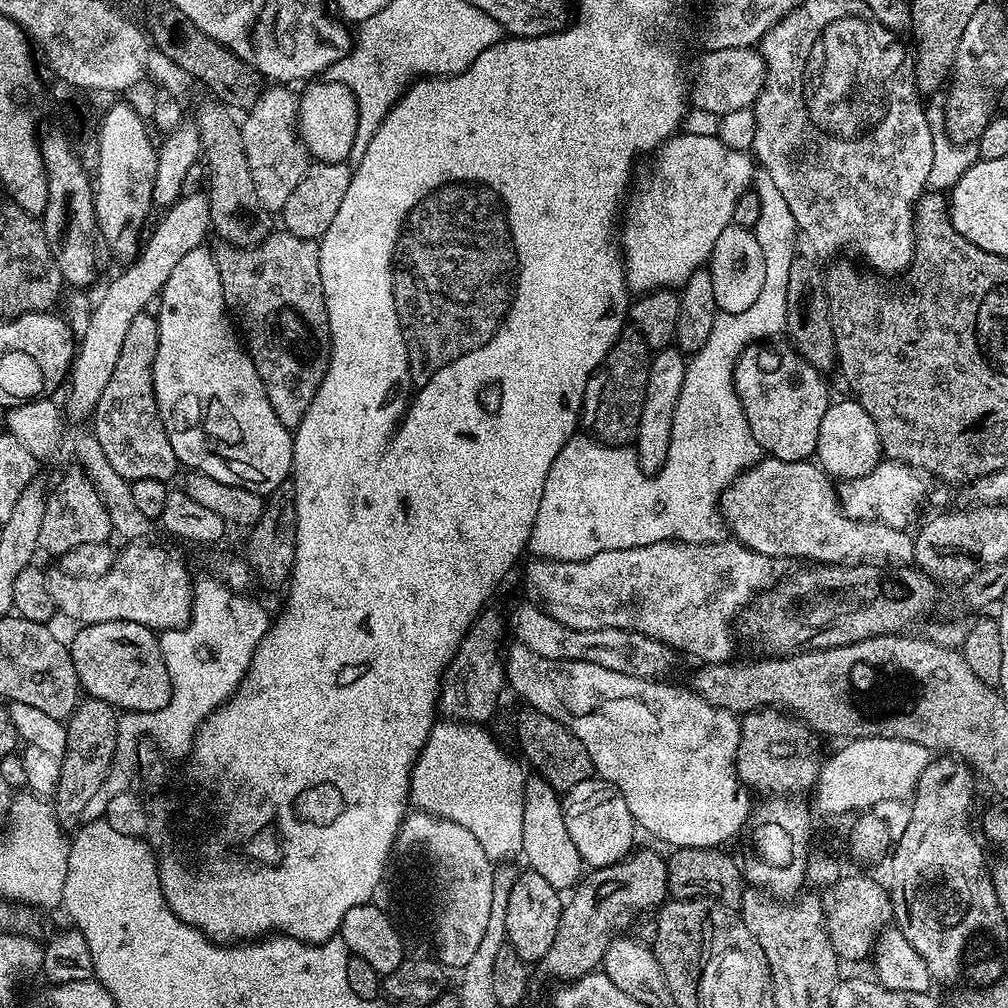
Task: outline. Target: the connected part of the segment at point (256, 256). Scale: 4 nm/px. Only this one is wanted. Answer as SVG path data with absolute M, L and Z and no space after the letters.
M278 230L257 248L240 248L223 242L217 245L211 249L211 254L222 278L224 305L248 349L248 357L258 370L258 378L262 378L262 386L266 386L266 398L270 398L278 422L295 430L310 402L314 402L314 394L318 394L318 386L322 386L322 378L332 357L332 335L320 273L320 245L315 240L298 238L285 230Z

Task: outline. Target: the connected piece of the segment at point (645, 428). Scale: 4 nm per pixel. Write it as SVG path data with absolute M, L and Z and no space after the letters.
M675 346L657 351L650 362L648 381L646 382L646 398L642 402L642 418L638 422L634 451L636 461L645 476L654 476L664 469L666 458L670 454L670 430L674 422L676 409L680 407L680 391L682 378L686 378L688 360L685 353Z

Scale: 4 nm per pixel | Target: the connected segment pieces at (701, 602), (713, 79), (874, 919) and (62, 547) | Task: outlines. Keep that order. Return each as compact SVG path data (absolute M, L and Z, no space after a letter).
M721 538L710 544L685 544L683 540L663 540L654 542L650 546L638 546L637 548L627 548L626 550L610 550L602 554L594 554L585 560L546 560L543 558L529 559L529 564L524 568L524 584L528 587L528 592L538 601L540 608L548 612L558 622L573 626L599 625L601 628L618 627L628 628L637 631L638 634L648 635L650 638L660 640L663 644L668 644L677 653L685 652L688 656L697 656L704 664L723 664L729 659L732 648L728 645L728 623L732 620L732 615L739 613L753 599L756 594L756 584L764 580L760 576L760 560L752 560L748 556L748 548L735 538Z
M755 47L734 48L724 50L705 51L704 57L696 64L696 69L690 72L690 104L692 108L708 110L720 117L731 114L743 108L752 108L755 105L758 94L764 85L764 79L768 71L765 60L760 57L759 51Z
M844 876L828 893L823 893L824 921L837 957L864 960L873 955L880 933L893 923L892 898L887 887L868 876Z
M83 471L68 472L56 484L56 489L47 493L42 514L42 530L38 530L39 551L49 552L59 558L74 546L103 544L113 535L110 514L100 492Z

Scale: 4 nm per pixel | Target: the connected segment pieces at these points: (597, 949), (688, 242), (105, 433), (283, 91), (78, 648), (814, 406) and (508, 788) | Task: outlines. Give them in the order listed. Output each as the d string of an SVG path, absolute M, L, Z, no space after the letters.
M650 849L633 851L624 859L607 864L605 868L592 868L571 889L566 903L560 909L558 934L550 950L546 950L542 967L556 982L569 982L597 971L604 963L604 954L613 939L623 933L624 927L635 916L651 913L665 903L669 895L667 886L667 859Z
M671 136L656 149L654 159L656 161L652 164L652 173L641 182L636 193L631 193L632 201L630 196L618 228L618 247L624 261L624 280L636 294L645 294L656 289L679 289L688 281L690 274L694 274L694 270L707 265L712 259L718 234L722 234L722 230L726 230L732 223L734 206L738 203L738 198L742 198L742 194L753 187L758 171L753 157L747 151L731 149L718 136Z
M145 314L134 318L122 342L118 366L114 366L114 374L110 374L110 382L106 382L106 390L102 390L102 398L98 398L98 406L90 420L91 431L102 446L107 461L129 482L142 478L158 478L168 482L178 469L174 446L170 446L170 438L166 438L166 426L154 394L152 367L157 354L156 316Z
M268 86L261 91L252 107L247 109L245 120L240 124L240 133L244 143L244 153L248 159L248 165L252 171L252 177L256 183L256 192L261 201L269 209L280 210L294 188L301 182L310 165L310 157L307 148L300 141L300 133L297 128L300 114L300 101L297 93L292 93L293 89L288 86Z
M115 620L86 624L75 630L77 632L73 634L68 644L68 653L74 662L74 674L78 674L81 689L91 699L111 704L113 708L123 710L125 713L157 712L168 705L172 683L170 674L166 670L166 658L162 658L160 637L153 629L142 626L138 622Z
M757 342L736 359L734 386L761 449L773 460L809 459L818 446L818 428L830 403L825 373L799 355L791 343Z
M437 719L408 777L408 800L413 809L458 822L478 838L489 860L504 862L522 846L526 772L496 745L486 729L483 723Z

